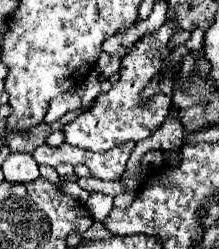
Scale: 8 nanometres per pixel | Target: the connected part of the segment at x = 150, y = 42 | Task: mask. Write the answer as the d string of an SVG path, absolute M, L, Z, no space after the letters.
M167 20L155 34L145 36L141 42L137 42L135 48L129 52L129 56L125 56L121 62L119 82L107 94L99 94L95 104L87 112L79 114L73 122L63 126L63 136L65 136L67 144L87 148L91 152L107 152L129 140L139 142L139 140L151 136L161 126L161 122L169 114L169 104L171 104L171 96L173 96L173 84L171 84L173 72L167 72L163 76L161 92L151 98L149 106L141 104L141 92L161 72L167 56L171 54L167 44L169 44L175 28L171 28L169 22L171 20Z

